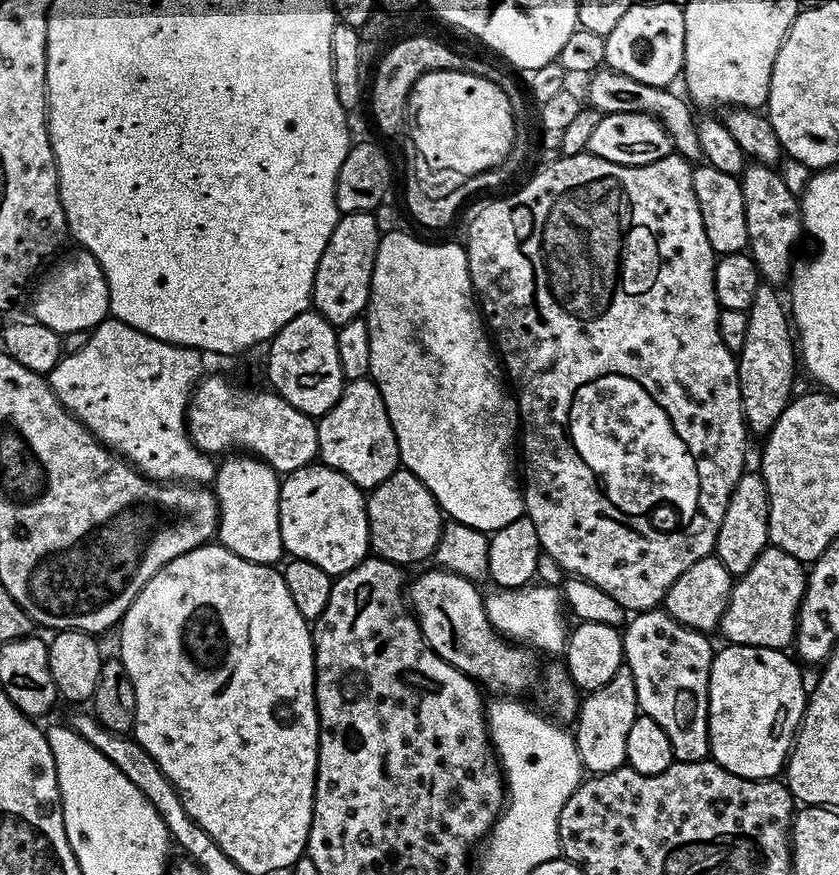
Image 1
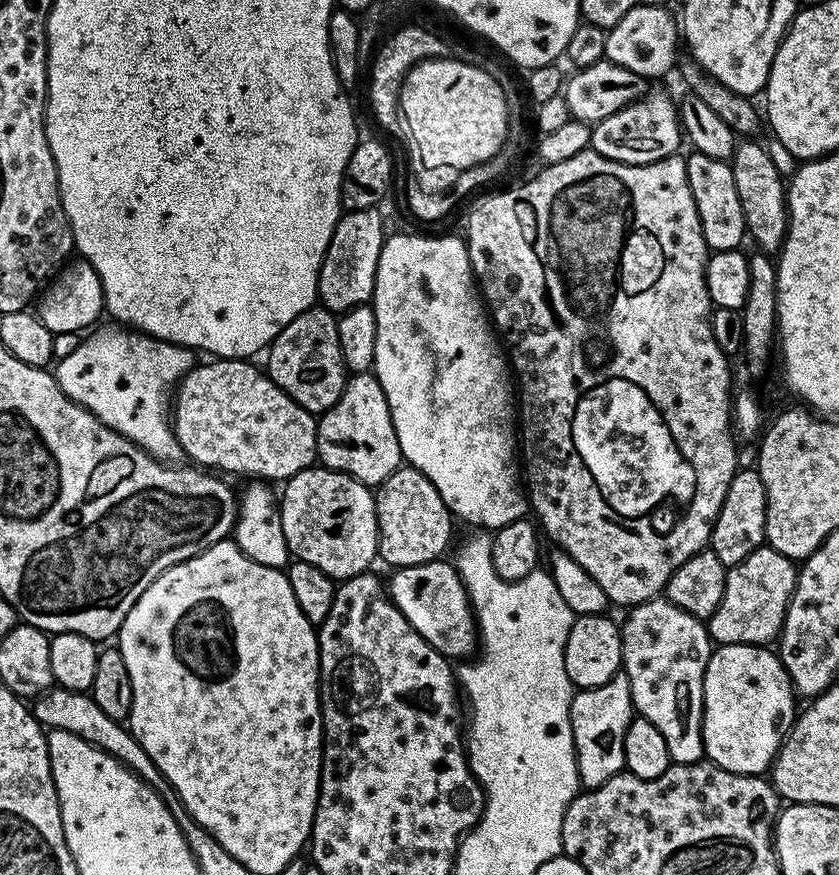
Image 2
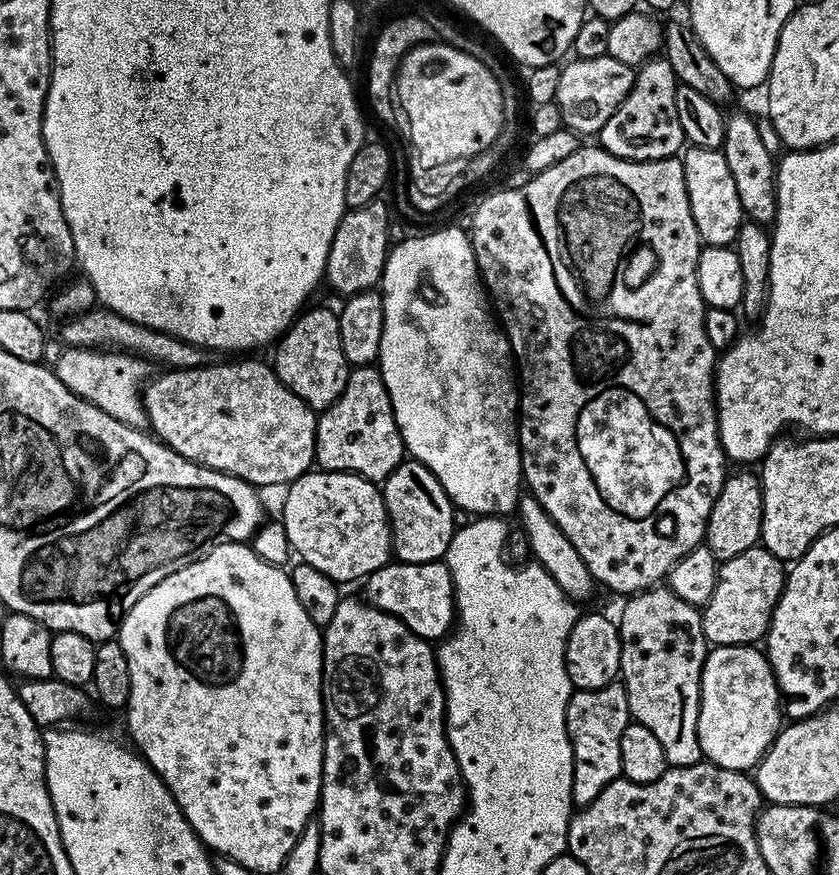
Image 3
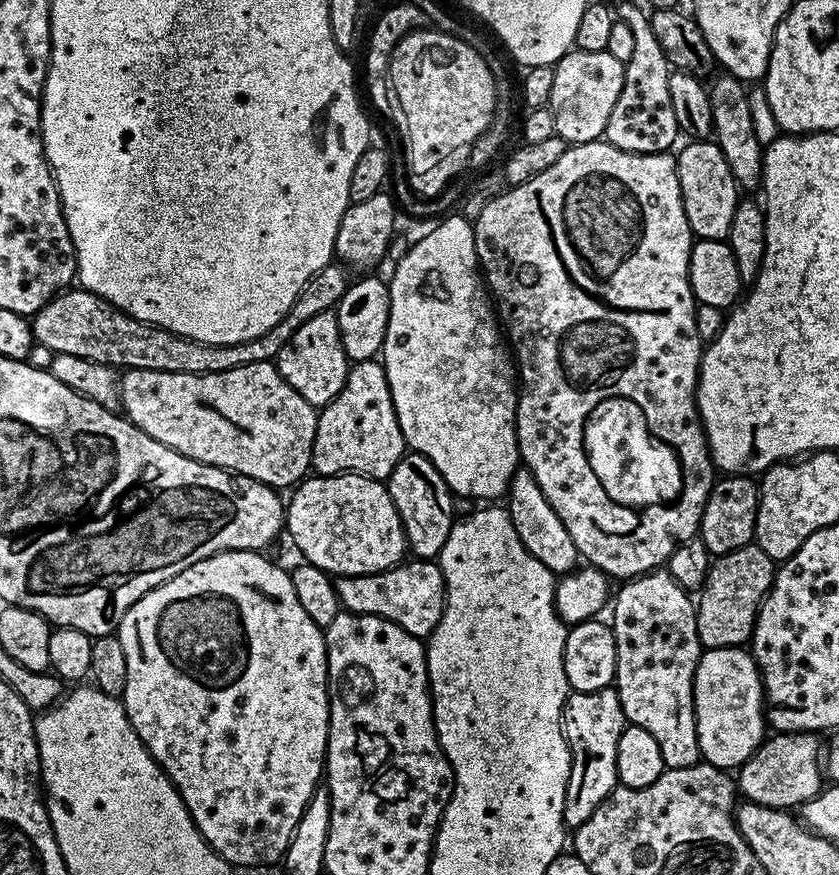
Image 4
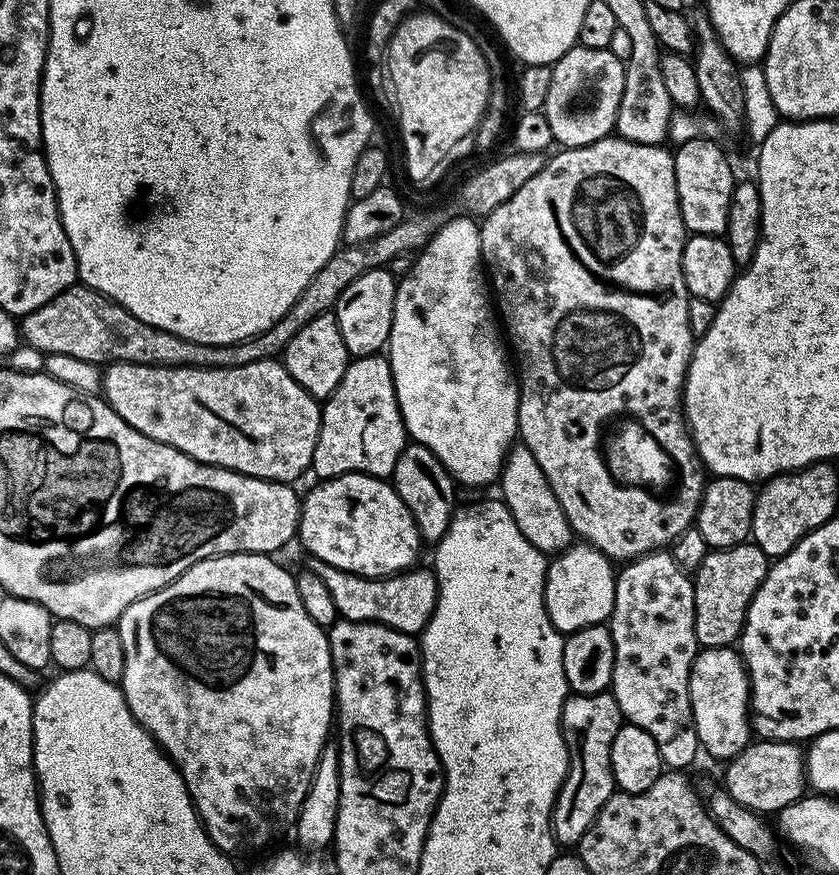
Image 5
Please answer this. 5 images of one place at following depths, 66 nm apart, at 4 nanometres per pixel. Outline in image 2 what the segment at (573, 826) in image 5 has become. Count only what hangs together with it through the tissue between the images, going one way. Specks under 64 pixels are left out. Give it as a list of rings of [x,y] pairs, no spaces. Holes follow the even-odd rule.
[[[624,671],[617,672],[610,682],[597,688],[585,688],[577,691],[572,698],[568,711],[574,734],[576,747],[576,765],[580,775],[580,783],[585,789],[602,786],[619,772],[625,771],[624,743],[626,730],[634,719],[630,682]]]

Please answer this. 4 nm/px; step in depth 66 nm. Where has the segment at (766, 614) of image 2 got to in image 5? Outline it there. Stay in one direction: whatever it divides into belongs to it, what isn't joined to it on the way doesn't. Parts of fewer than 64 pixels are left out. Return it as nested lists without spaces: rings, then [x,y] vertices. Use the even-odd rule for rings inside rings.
[[[755,542],[709,550],[696,567],[694,586],[694,634],[700,648],[726,648],[735,645],[744,629],[750,602],[768,573],[770,558]]]

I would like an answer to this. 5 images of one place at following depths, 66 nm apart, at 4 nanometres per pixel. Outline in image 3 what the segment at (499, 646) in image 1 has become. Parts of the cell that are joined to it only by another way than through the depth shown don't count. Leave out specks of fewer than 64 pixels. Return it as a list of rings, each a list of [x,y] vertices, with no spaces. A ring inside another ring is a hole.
[[[438,560],[417,564],[389,562],[369,574],[362,587],[364,587],[362,596],[367,603],[398,617],[411,632],[426,641],[444,640],[457,619],[451,572],[444,562]]]

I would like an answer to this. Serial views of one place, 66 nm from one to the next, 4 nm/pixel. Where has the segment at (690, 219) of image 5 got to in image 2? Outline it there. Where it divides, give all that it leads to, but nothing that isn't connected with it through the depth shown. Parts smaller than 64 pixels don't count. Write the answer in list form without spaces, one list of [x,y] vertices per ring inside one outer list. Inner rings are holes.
[[[693,151],[687,157],[688,181],[698,206],[698,218],[702,222],[702,234],[712,252],[734,252],[746,240],[742,202],[738,198],[738,186],[734,186],[732,165],[727,160],[710,158],[706,154]]]

